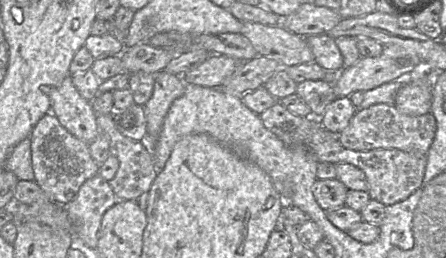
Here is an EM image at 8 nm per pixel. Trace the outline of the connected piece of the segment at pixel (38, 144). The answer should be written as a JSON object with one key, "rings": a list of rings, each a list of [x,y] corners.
{"rings":[[[51,112],[39,119],[29,138],[34,181],[51,201],[62,206],[68,204],[76,196],[81,185],[98,174],[100,165],[92,159],[89,144],[69,133]]]}

